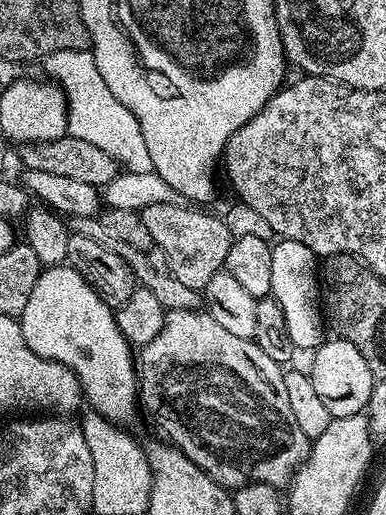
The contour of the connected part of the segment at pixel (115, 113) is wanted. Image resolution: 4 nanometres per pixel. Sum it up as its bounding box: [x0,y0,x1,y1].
[43,49,154,174]

